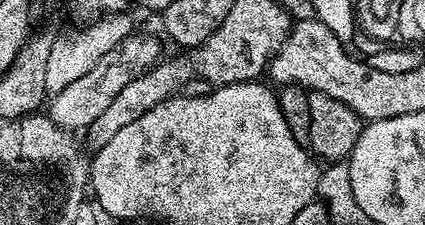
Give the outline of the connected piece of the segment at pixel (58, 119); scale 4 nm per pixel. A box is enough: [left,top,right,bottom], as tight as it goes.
[46,33,161,133]

